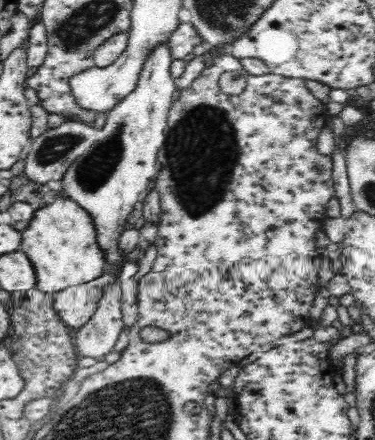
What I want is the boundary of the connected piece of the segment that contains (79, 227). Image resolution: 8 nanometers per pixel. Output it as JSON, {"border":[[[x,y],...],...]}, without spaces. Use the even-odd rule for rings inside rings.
{"border":[[[56,192],[55,201],[34,212],[34,218],[20,231],[19,250],[31,262],[38,290],[53,296],[64,288],[92,282],[102,276],[106,266],[104,253],[96,242],[96,231],[87,210]]]}

